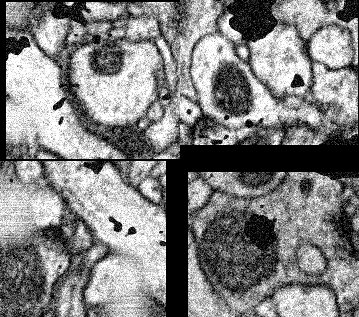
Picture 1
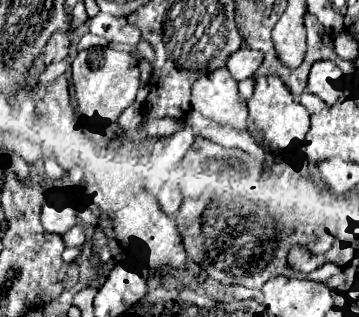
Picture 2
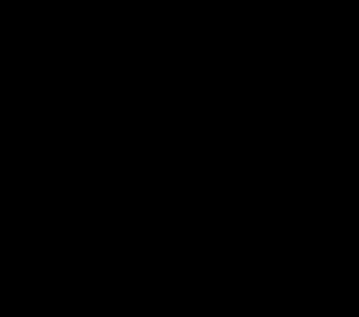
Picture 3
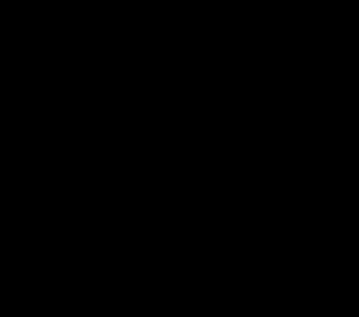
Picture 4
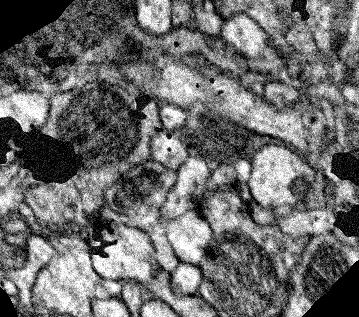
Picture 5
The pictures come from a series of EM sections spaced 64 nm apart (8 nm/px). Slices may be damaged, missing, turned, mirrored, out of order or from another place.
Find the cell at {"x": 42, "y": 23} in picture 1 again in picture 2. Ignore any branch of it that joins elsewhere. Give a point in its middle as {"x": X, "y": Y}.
{"x": 57, "y": 49}

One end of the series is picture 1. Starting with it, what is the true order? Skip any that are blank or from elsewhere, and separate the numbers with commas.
1, 2, 5

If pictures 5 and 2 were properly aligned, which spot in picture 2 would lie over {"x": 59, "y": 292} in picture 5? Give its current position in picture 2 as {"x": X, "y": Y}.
{"x": 354, "y": 133}

